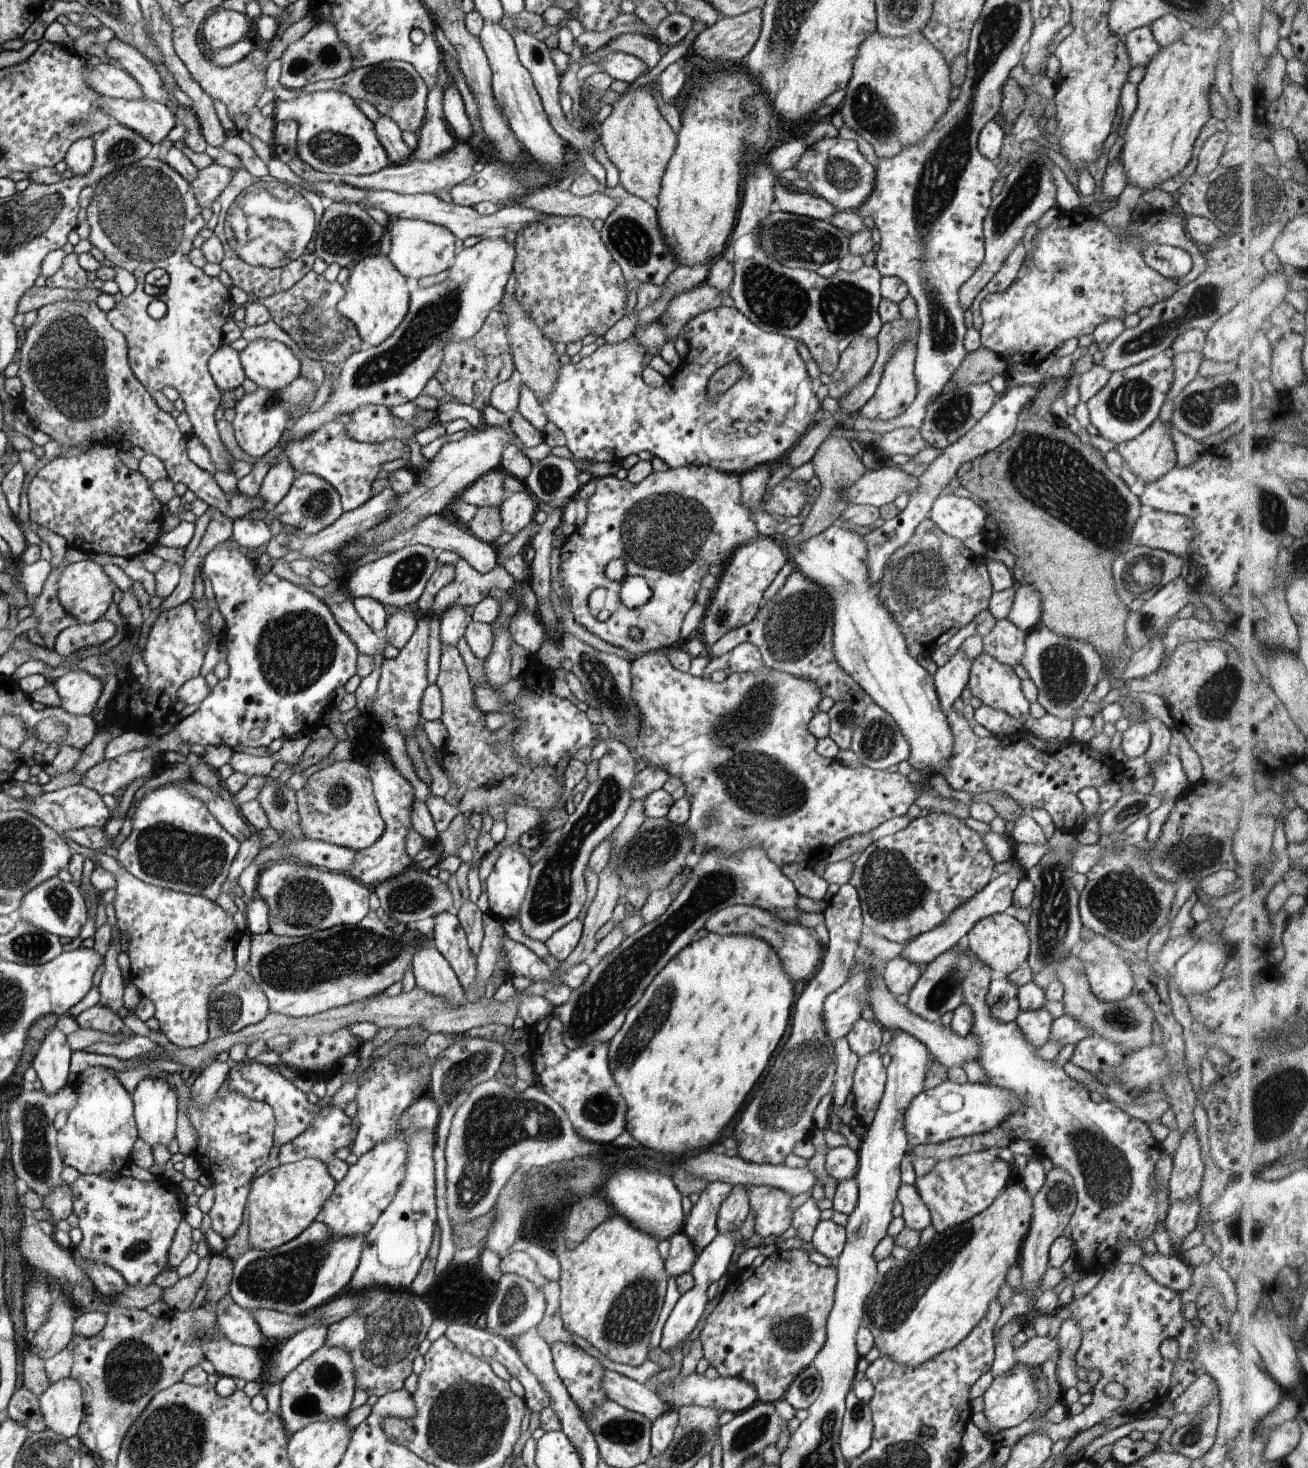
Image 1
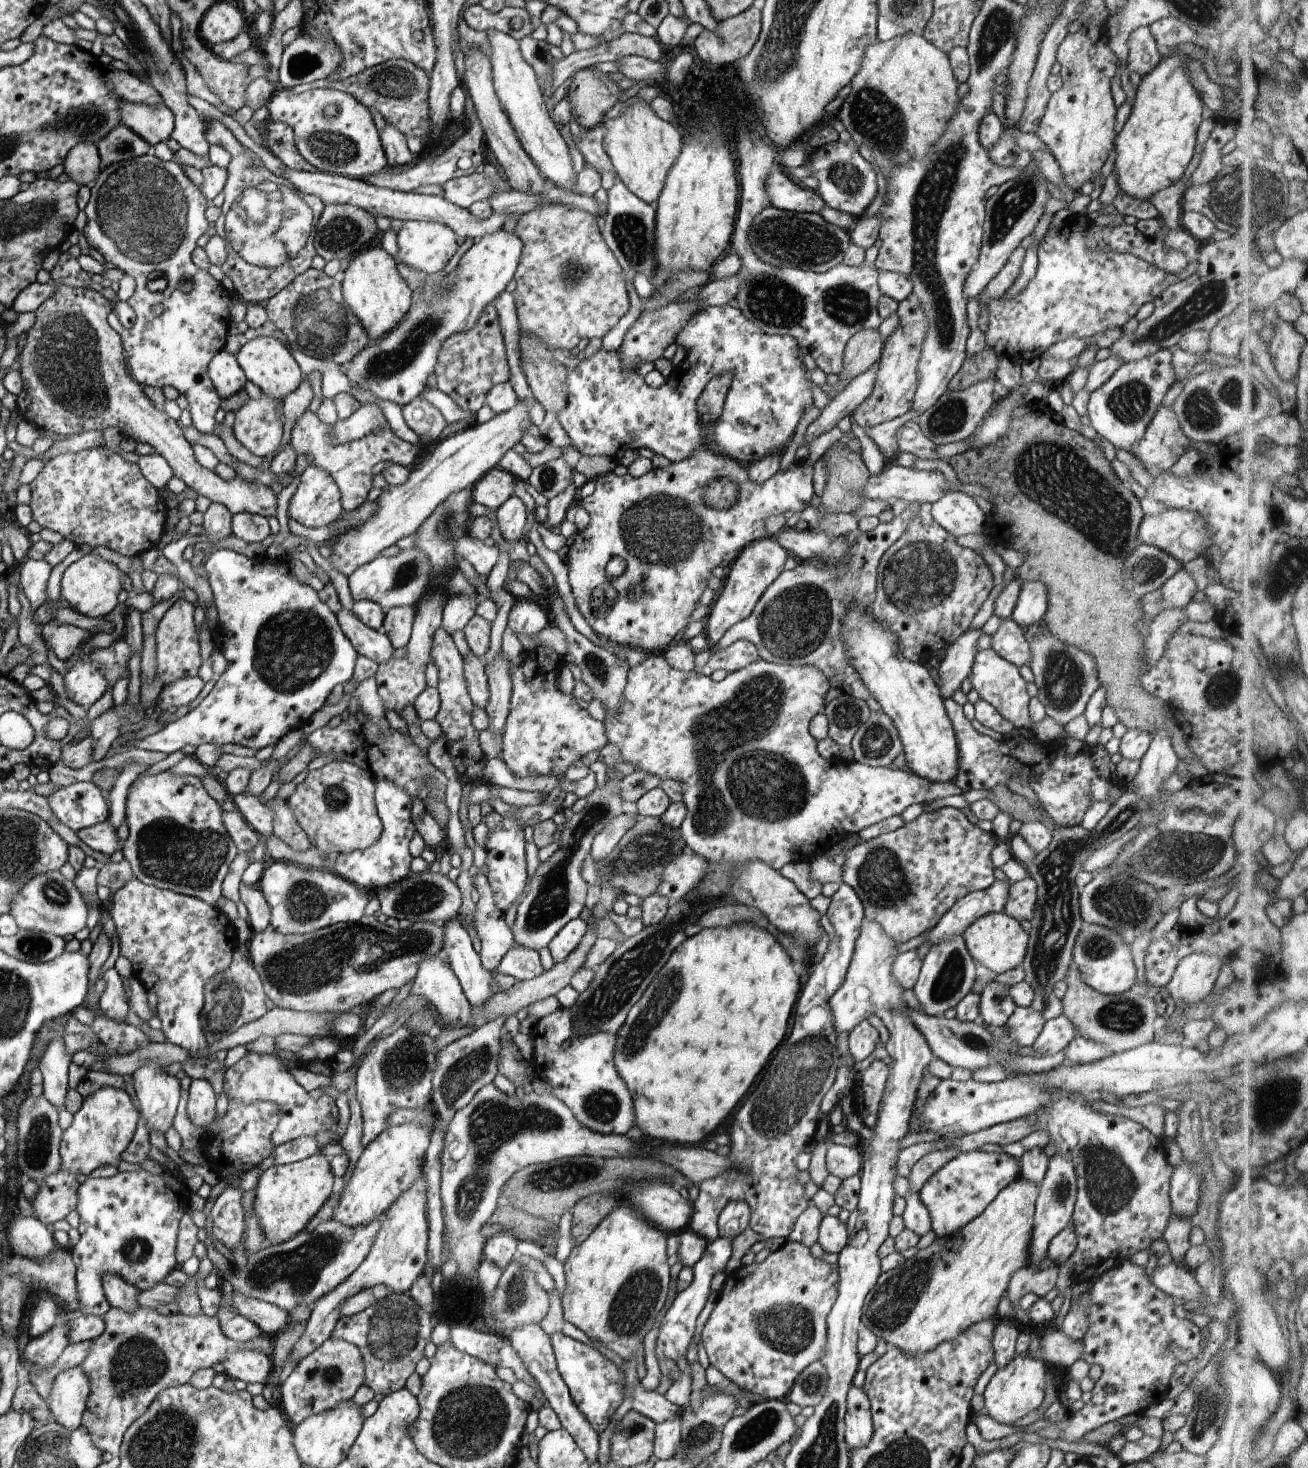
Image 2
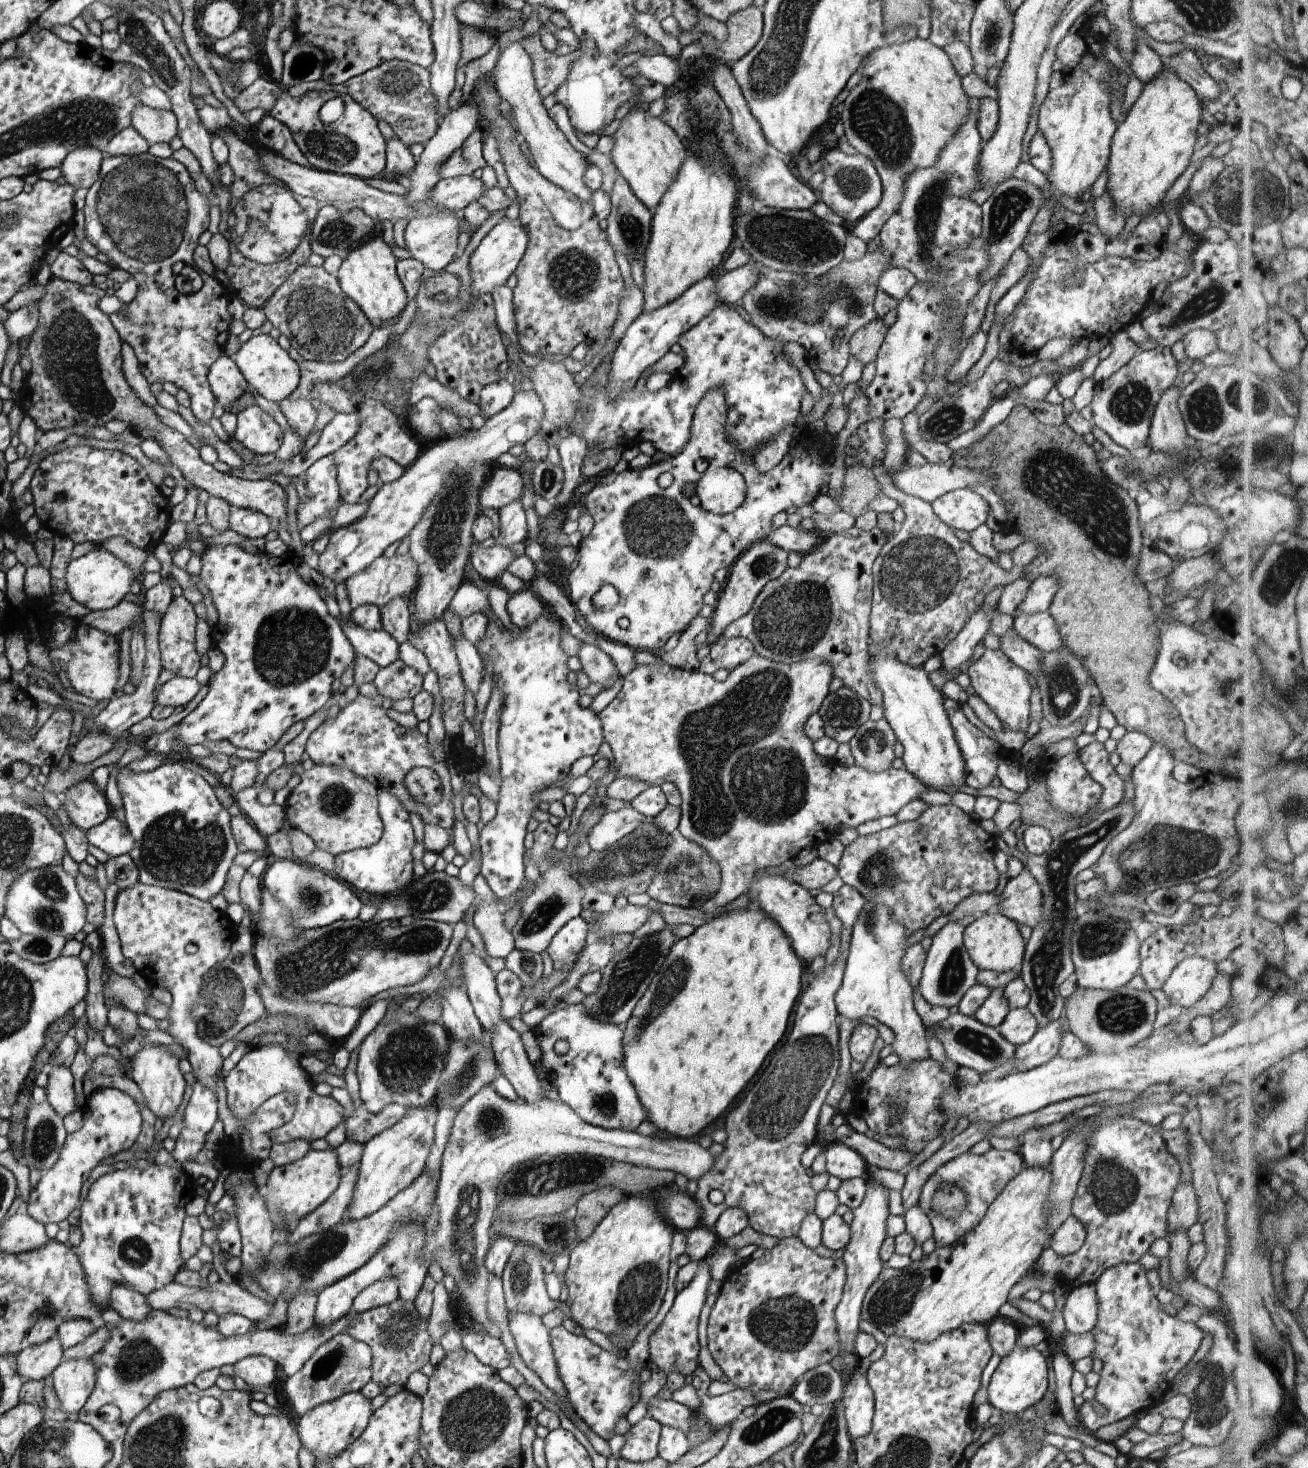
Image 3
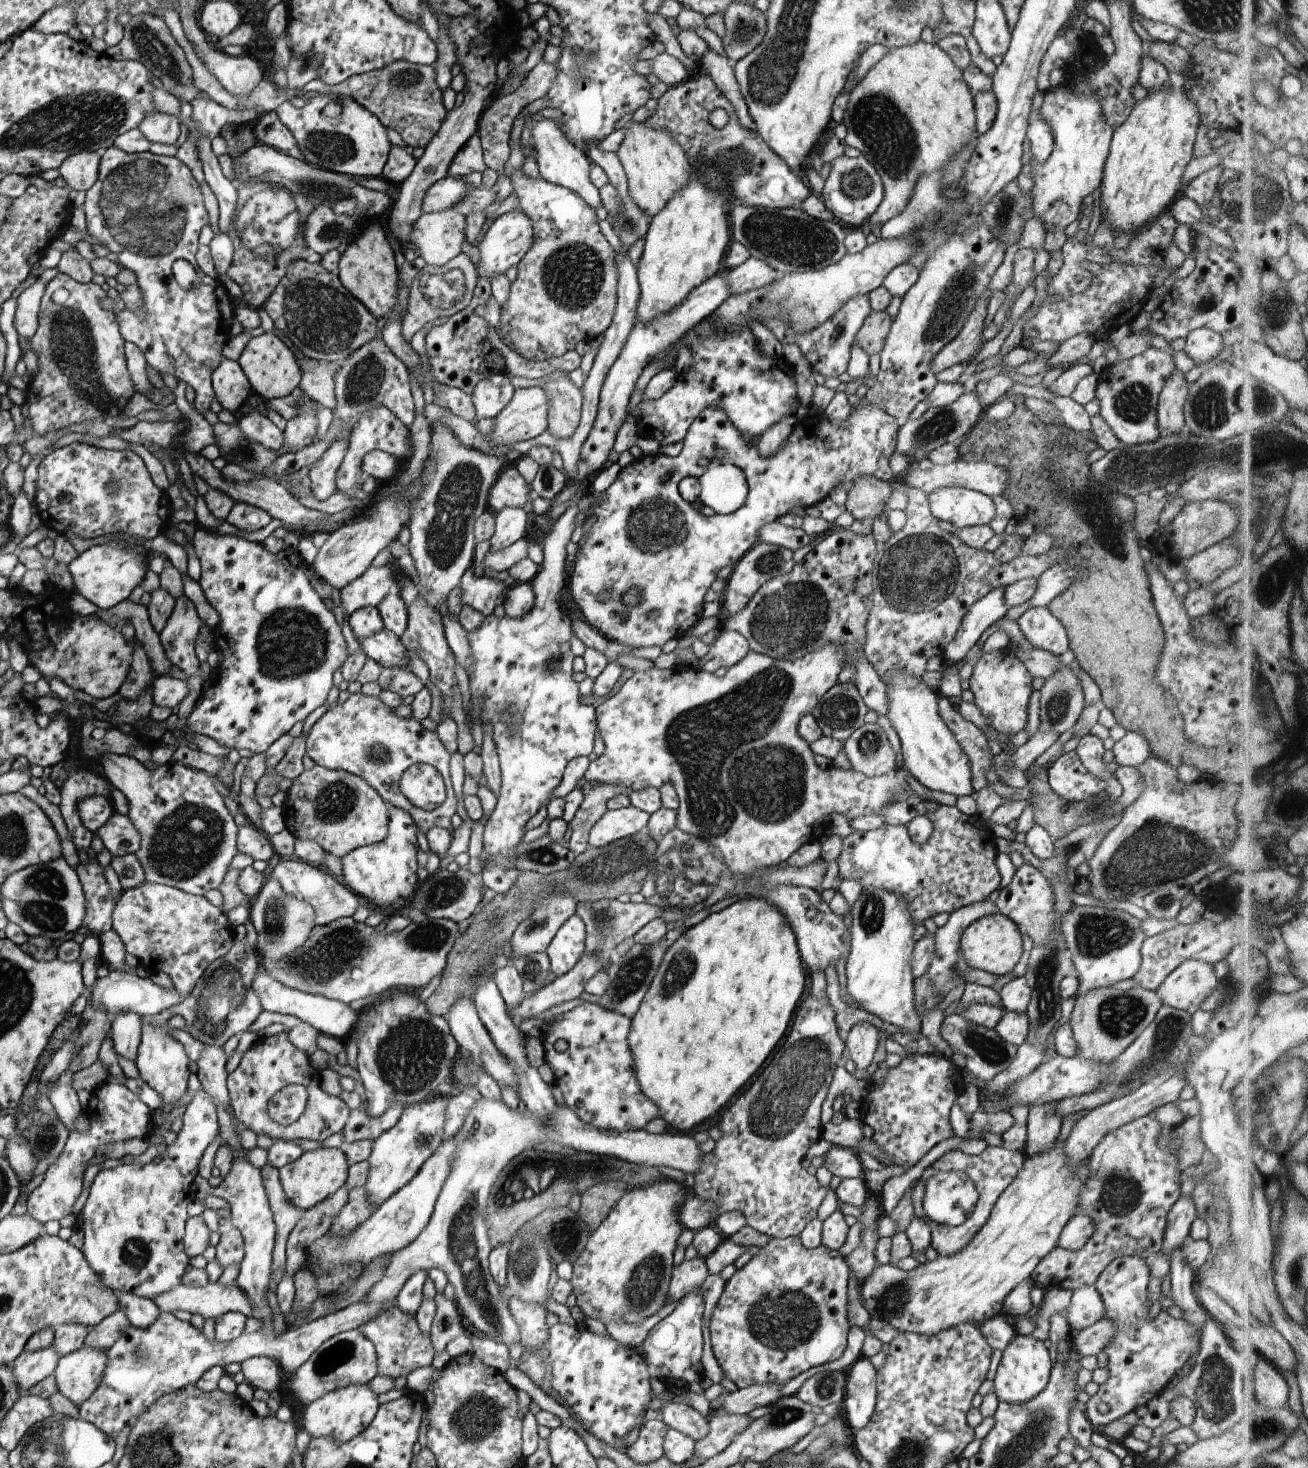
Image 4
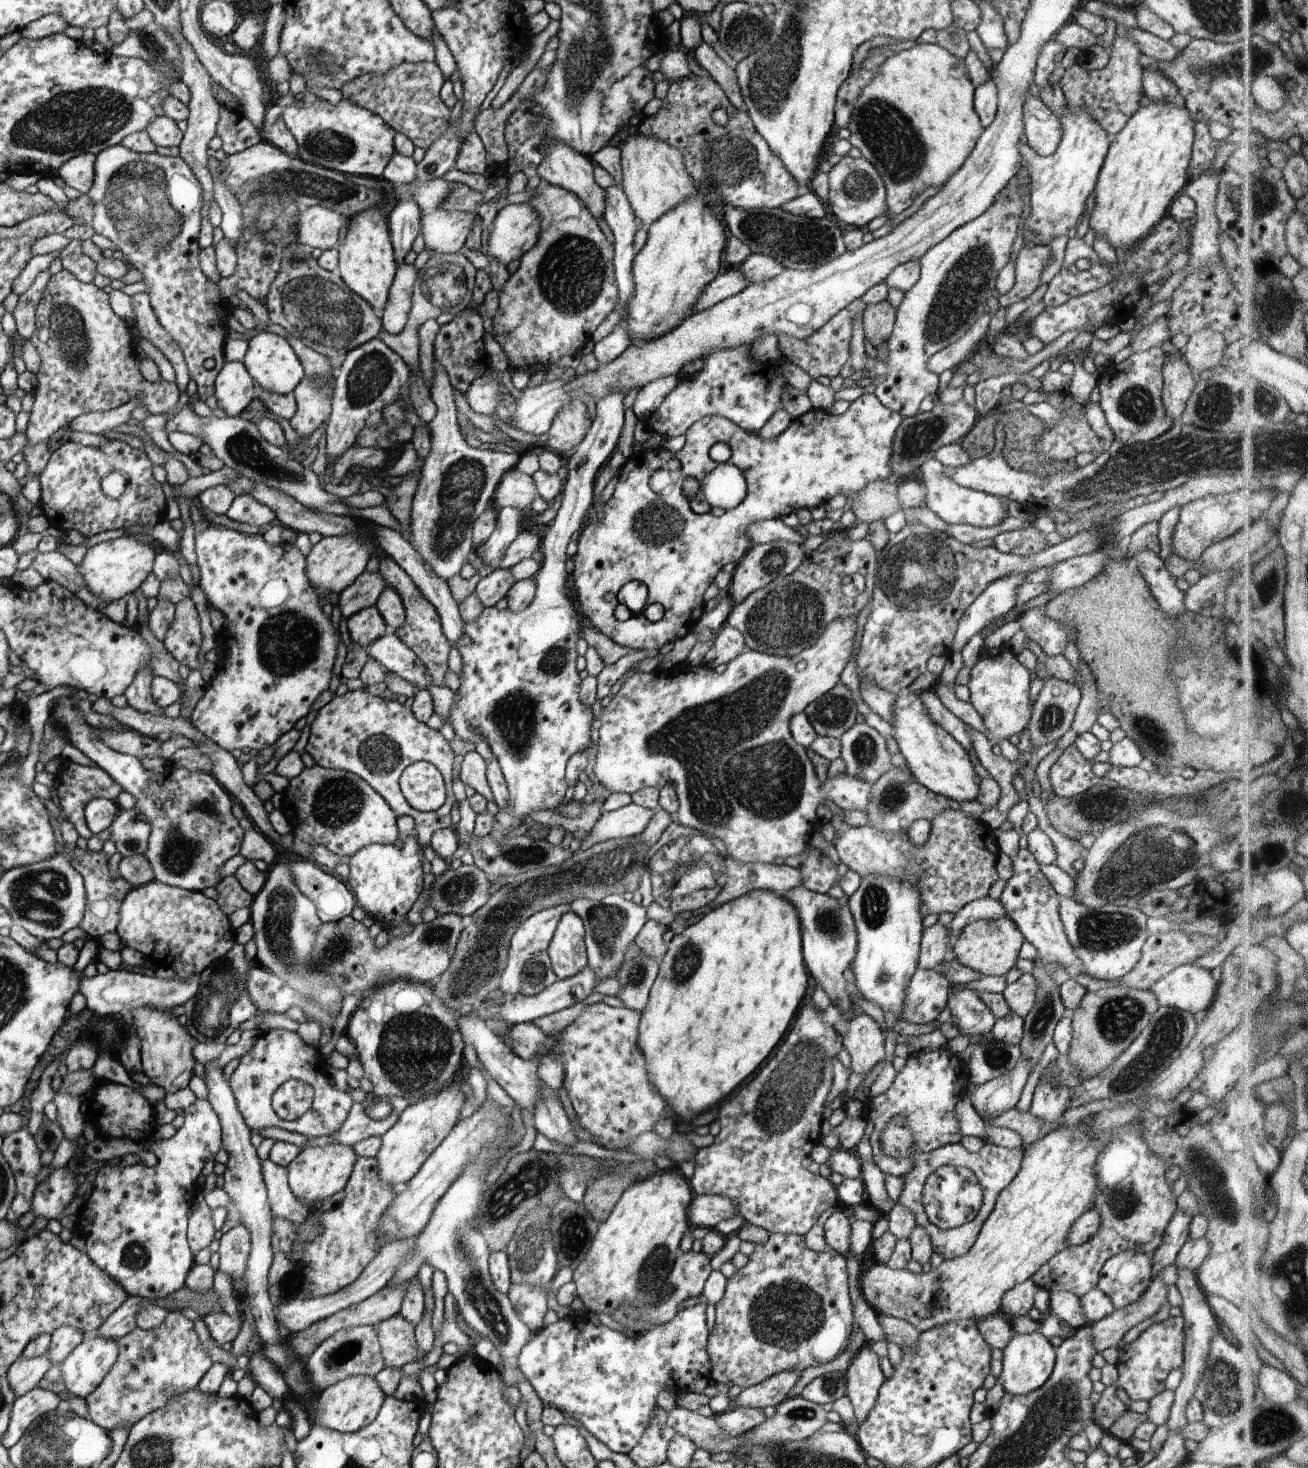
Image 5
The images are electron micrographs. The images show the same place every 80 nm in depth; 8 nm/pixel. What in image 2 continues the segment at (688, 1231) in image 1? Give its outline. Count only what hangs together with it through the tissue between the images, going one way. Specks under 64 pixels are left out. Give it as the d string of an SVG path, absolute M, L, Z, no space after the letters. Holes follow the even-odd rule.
M842 882L831 897L826 916L834 925L836 938L824 958L812 967L811 976L801 987L792 1008L788 1036L780 1040L780 1048L776 1048L764 1066L764 1082L760 1082L760 1086L766 1084L766 1088L762 1096L752 1098L750 1090L750 1102L746 1094L742 1106L734 1114L728 1132L730 1153L726 1156L734 1168L698 1184L699 1195L692 1202L693 1215L688 1228L702 1235L707 1242L719 1236L716 1222L730 1201L744 1201L749 1206L749 1227L766 1239L787 1239L801 1212L811 1203L812 1199L806 1197L805 1184L796 1179L798 1168L794 1158L803 1152L806 1144L814 1141L820 1103L830 1090L841 1064L841 1054L836 1047L838 1034L829 1002L844 982L865 908L856 891Z

